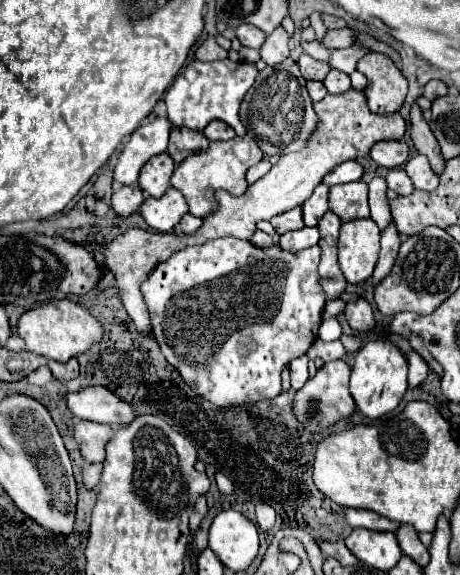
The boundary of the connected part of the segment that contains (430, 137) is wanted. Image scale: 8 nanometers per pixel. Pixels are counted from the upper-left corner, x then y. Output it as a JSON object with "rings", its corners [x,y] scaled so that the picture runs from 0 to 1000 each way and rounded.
{"rings":[[[896,181],[896,191],[891,191],[891,237],[904,261],[935,278],[943,303],[957,306],[965,299],[965,275],[957,268],[957,254],[943,233],[930,223],[930,212],[917,205],[917,191],[909,188],[909,181]]]}

